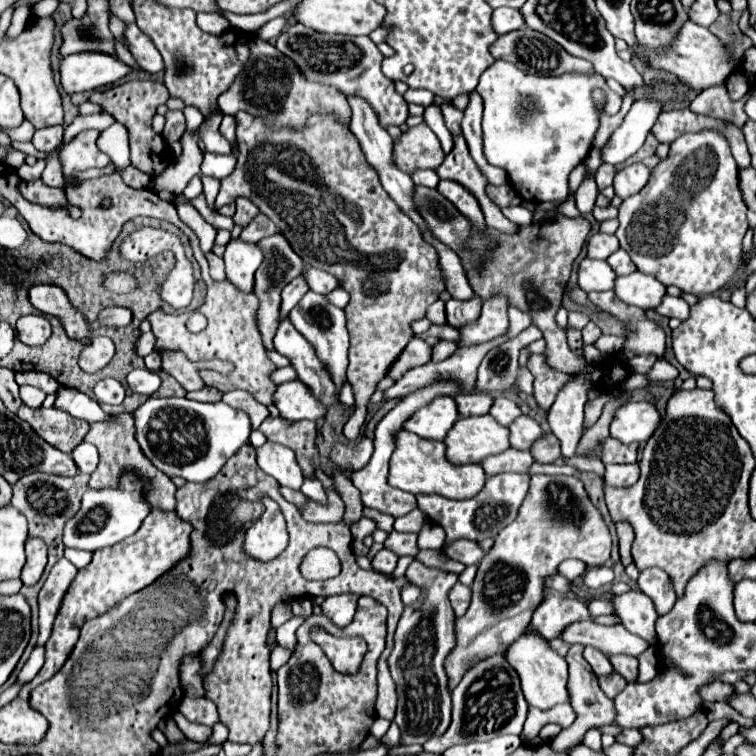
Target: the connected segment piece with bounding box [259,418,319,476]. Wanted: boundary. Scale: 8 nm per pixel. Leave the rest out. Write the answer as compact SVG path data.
M265 418L259 430L267 436L269 442L283 444L291 448L297 456L297 464L301 466L305 476L313 476L313 466L319 464L319 452L315 446L315 424L309 420L295 422L289 426L283 418Z

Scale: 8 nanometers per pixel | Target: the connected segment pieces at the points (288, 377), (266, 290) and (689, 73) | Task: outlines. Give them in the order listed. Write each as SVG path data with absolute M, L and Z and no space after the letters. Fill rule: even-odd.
M289 365L283 368L275 369L271 374L271 379L276 385L279 385L284 382L293 381L297 379L297 374L294 368Z
M281 232L273 234L273 236L267 236L263 240L257 242L257 246L263 250L265 258L263 258L263 264L257 268L255 272L255 294L259 298L259 328L261 328L261 336L263 336L263 344L265 348L273 348L273 336L275 336L275 330L279 326L279 316L277 316L277 308L281 304L281 290L285 284L289 284L293 278L297 278L301 274L301 268L303 268L303 262L301 258L291 250L289 242L285 240L285 236Z
M695 22L683 24L673 48L669 52L653 52L653 60L657 60L661 68L665 68L665 72L671 72L673 76L677 76L693 92L703 92L705 88L711 88L711 86L725 86L727 78L737 68L727 46L715 34L711 34L707 28Z

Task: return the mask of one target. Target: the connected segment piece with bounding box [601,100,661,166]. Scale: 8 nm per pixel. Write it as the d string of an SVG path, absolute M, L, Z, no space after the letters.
M639 100L631 106L623 124L613 132L607 144L601 148L601 160L605 164L619 164L633 156L645 142L647 132L653 128L661 112L659 100Z

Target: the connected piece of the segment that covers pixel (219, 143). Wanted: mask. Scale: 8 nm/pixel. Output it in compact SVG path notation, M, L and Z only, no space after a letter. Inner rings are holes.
M213 110L211 116L205 118L203 124L199 126L201 140L205 144L205 152L213 152L213 154L229 154L231 152L231 144L219 132L221 118L223 118L223 112L221 110Z

